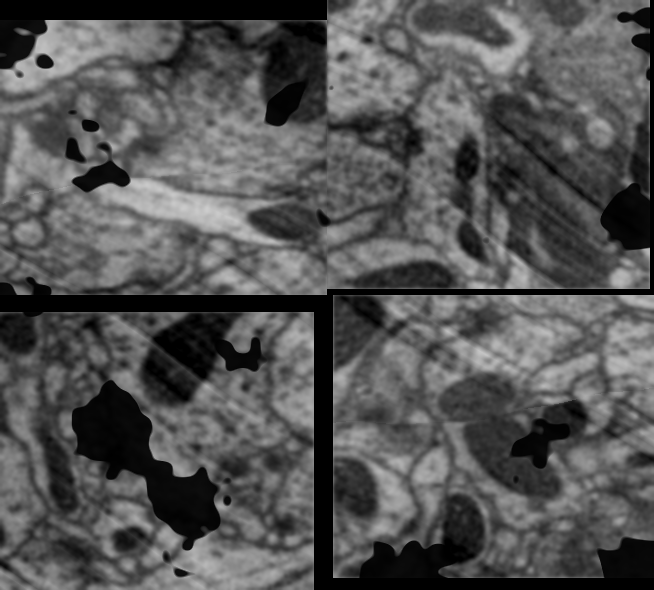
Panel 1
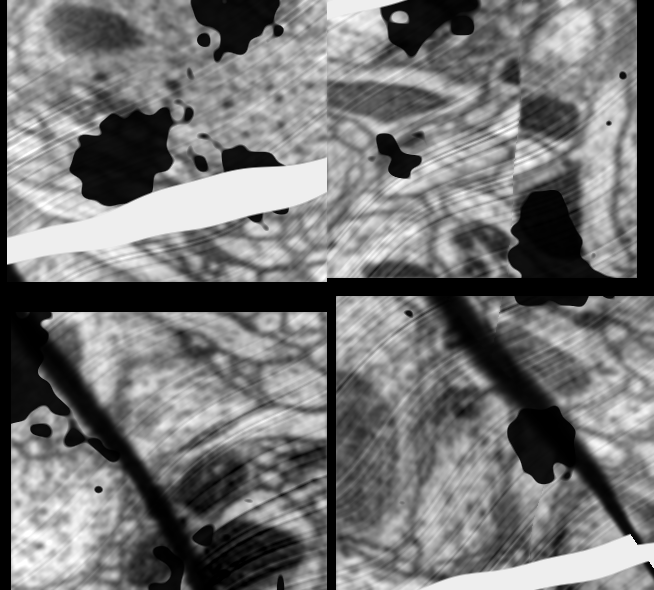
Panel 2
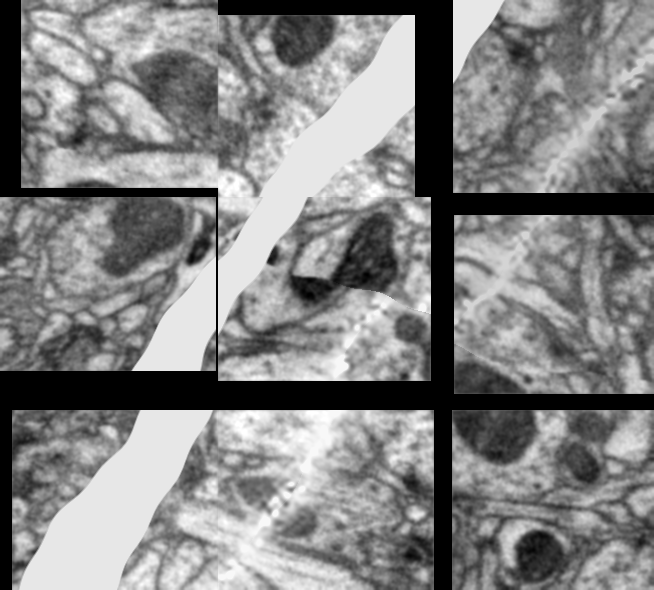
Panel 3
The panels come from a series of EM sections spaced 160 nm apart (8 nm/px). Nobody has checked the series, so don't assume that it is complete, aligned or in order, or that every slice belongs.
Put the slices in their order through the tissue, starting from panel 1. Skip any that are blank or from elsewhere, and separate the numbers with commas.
1, 3, 2

